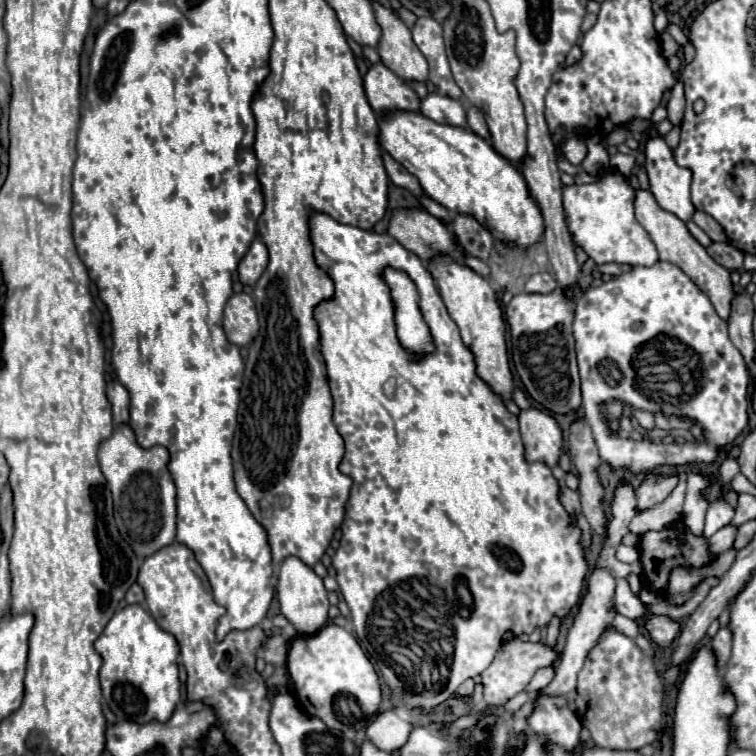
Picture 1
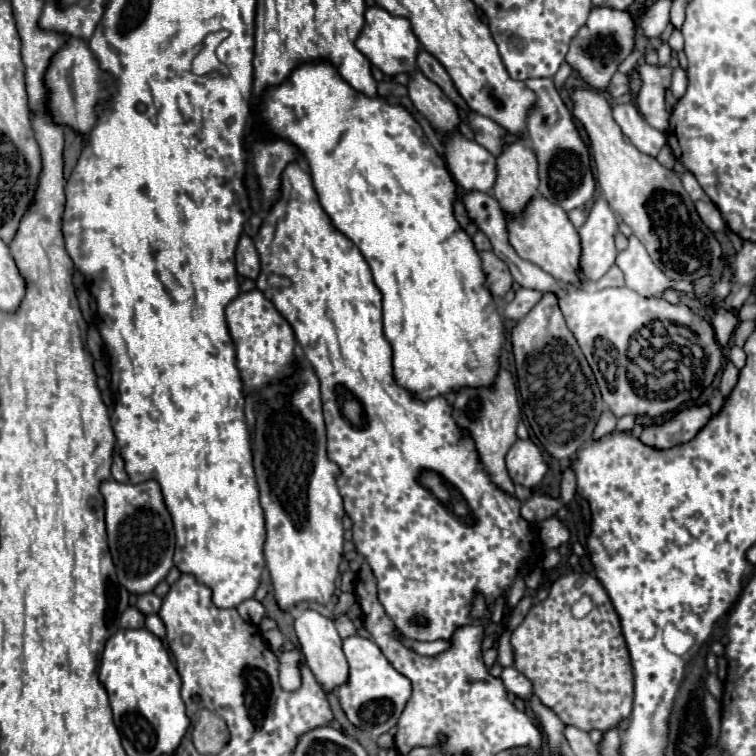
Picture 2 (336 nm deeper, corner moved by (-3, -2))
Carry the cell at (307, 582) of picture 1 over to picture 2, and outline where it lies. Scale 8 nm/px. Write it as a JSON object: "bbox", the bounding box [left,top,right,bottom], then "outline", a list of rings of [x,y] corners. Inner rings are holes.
{"bbox":[294,610,348,692],"outline":[[[304,610],[302,616],[296,618],[294,628],[296,628],[296,636],[300,640],[306,664],[312,670],[316,682],[322,686],[322,690],[334,692],[334,690],[338,690],[338,686],[344,686],[348,682],[348,662],[342,652],[342,640],[336,632],[334,622],[322,614],[318,614],[316,610]]]}

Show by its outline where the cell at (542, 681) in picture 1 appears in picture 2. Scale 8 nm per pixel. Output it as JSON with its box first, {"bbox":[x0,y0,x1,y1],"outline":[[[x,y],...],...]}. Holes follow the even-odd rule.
{"bbox":[502,666,532,700],"outline":[[[508,666],[508,668],[502,670],[502,682],[504,682],[504,686],[506,686],[508,692],[516,694],[522,700],[526,700],[532,694],[530,680],[522,672],[518,672],[514,666]]]}

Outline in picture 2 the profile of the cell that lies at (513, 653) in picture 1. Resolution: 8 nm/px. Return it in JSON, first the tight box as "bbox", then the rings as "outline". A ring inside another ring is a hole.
{"bbox":[512,574,634,730],"outline":[[[566,574],[552,582],[550,594],[546,600],[534,604],[522,624],[512,632],[512,648],[514,648],[514,668],[528,676],[532,682],[534,694],[542,700],[544,706],[554,710],[560,720],[568,726],[576,726],[580,730],[608,730],[616,728],[624,718],[632,712],[632,696],[634,696],[634,674],[630,654],[624,642],[620,618],[606,594],[604,586],[598,578],[590,574]],[[584,594],[588,594],[594,602],[594,608],[584,618],[572,616],[572,604],[578,602]]]}

